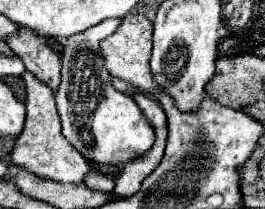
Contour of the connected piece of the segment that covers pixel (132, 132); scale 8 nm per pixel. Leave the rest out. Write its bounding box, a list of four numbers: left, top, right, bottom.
[55,19,155,165]

